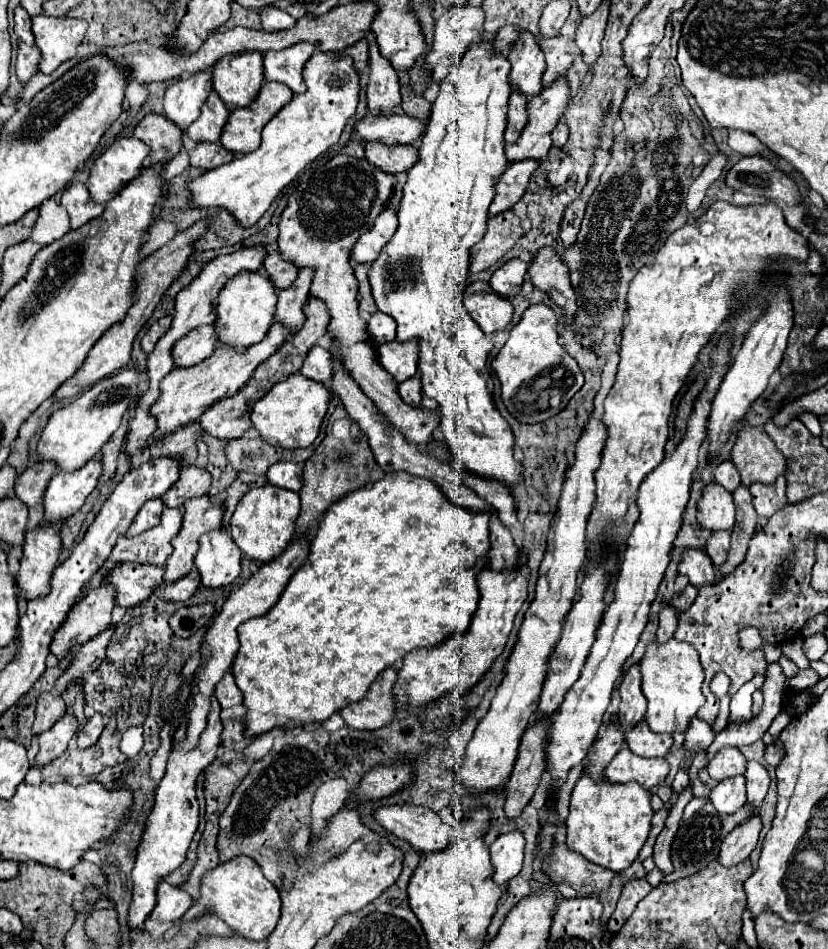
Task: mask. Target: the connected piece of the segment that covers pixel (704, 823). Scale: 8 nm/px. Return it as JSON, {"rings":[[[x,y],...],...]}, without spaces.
{"rings":[[[711,803],[703,805],[691,819],[683,821],[675,839],[673,839],[673,845],[671,845],[671,861],[675,865],[675,871],[671,875],[665,877],[665,881],[675,881],[675,879],[681,879],[681,877],[687,877],[691,873],[697,873],[701,871],[705,865],[709,865],[711,861],[717,859],[719,855],[719,847],[721,847],[721,841],[723,837],[735,829],[735,825],[743,823],[747,817],[749,817],[749,807],[741,807],[737,813],[733,815],[721,815],[713,809]]]}

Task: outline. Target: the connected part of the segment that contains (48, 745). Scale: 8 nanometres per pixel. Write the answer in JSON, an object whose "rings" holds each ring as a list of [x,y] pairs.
{"rings":[[[67,713],[63,715],[49,731],[39,735],[39,753],[35,755],[31,767],[45,767],[49,765],[55,757],[59,757],[61,753],[65,753],[69,741],[75,737],[75,733],[79,731],[77,727],[77,719]]]}

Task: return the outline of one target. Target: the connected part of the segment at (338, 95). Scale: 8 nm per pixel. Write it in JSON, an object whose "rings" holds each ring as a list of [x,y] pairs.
{"rings":[[[317,51],[305,63],[303,79],[309,79],[309,89],[295,95],[293,101],[263,127],[259,149],[211,169],[207,175],[189,183],[197,207],[225,207],[243,227],[251,227],[269,209],[279,191],[297,177],[297,173],[339,141],[347,121],[355,115],[359,105],[361,83],[353,59],[339,53]]]}

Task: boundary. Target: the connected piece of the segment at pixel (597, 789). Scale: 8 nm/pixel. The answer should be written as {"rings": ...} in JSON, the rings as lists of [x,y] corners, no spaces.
{"rings":[[[581,775],[571,793],[567,827],[567,849],[581,853],[587,861],[603,865],[605,869],[615,869],[615,873],[627,869],[639,849],[643,847],[651,829],[651,793],[637,783],[615,785],[609,781],[593,781],[589,775]]]}

